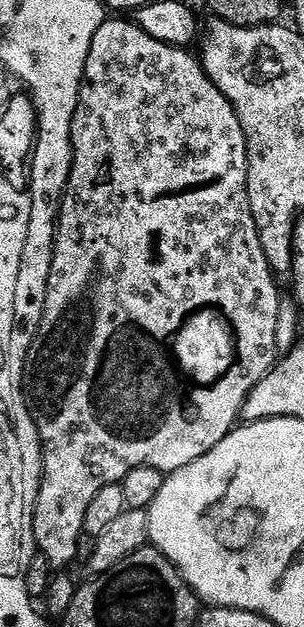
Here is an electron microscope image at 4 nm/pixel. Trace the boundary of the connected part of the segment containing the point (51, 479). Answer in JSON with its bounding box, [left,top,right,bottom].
[24,18,282,570]

